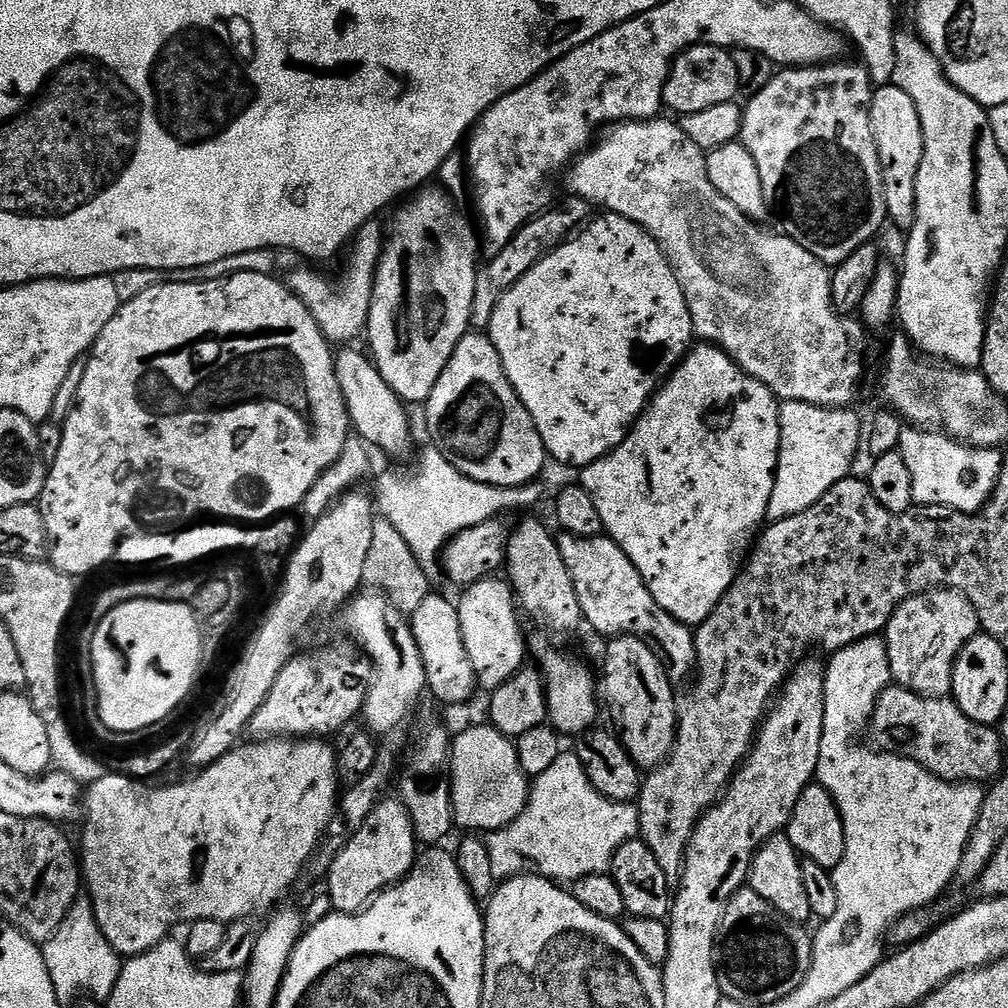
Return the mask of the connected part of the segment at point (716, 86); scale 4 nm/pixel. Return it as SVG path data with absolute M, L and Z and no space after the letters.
M696 44L676 56L664 83L664 108L680 116L698 114L722 102L736 100L741 95L738 70L734 67L732 52L727 48Z

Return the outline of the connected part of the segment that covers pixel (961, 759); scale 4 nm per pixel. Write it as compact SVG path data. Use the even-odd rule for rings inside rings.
M891 686L876 697L876 706L872 710L872 740L881 752L891 752L920 764L928 772L933 772L939 780L953 782L987 782L995 781L1004 764L1005 741L1001 740L999 731L991 724L974 722L974 718L966 718L955 700L942 696L919 696L908 688Z

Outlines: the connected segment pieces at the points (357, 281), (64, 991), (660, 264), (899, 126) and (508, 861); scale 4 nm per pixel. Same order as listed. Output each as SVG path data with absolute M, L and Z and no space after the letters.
M379 219L368 220L356 233L347 253L348 265L340 276L340 285L337 286L336 292L326 277L319 276L308 268L300 268L292 277L287 277L286 283L292 293L308 307L310 314L314 314L322 334L333 345L347 345L344 344L347 340L354 339L359 332L361 335L368 327L376 268L380 265L380 256L386 243L386 228L380 223Z
M84 894L76 897L66 918L62 918L62 926L54 930L49 940L43 941L42 951L46 970L50 970L50 982L54 982L54 994L61 1006L75 1005L81 998L107 1001L124 965L114 946L106 942L106 934L102 934L98 918L94 918L92 901Z
M613 212L603 215L597 215L583 231L559 244L554 251L543 256L525 276L518 278L518 282L514 282L514 286L510 286L506 294L502 294L502 302L498 302L494 318L490 318L486 329L486 334L494 342L494 350L498 350L498 358L502 358L506 378L510 378L518 398L526 406L530 418L534 418L538 434L542 434L545 453L551 459L553 456L558 463L569 464L575 470L582 470L598 458L608 455L624 441L636 419L648 407L648 401L652 399L658 385L671 376L694 344L692 319L686 298L682 294L682 286L678 286L678 278L670 262L662 254L658 242L641 224L630 222L630 218L622 218Z
M894 83L877 87L872 94L870 126L878 146L888 220L894 227L901 228L901 233L907 234L912 231L916 221L916 179L924 153L924 135L922 122L918 118L918 106L914 106L906 90L898 90Z
M564 750L554 761L554 766L546 770L546 774L531 781L528 801L522 814L518 814L518 818L514 818L514 822L510 822L505 828L487 833L486 843L497 881L503 882L512 876L523 876L533 864L536 867L533 869L539 875L557 882L571 882L586 878L590 874L608 872L618 846L622 846L627 840L637 839L639 835L639 807L635 803L623 804L607 800L605 796L598 794L598 790L590 786L590 778L586 778L586 770L582 770L582 762L578 762L575 751Z

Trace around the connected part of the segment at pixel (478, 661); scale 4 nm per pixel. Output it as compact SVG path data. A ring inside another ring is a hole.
M489 578L463 589L464 597L458 600L458 622L462 622L462 638L466 642L466 654L474 666L476 683L485 693L491 694L502 682L525 667L524 632L520 629L518 601L512 585L504 578Z

